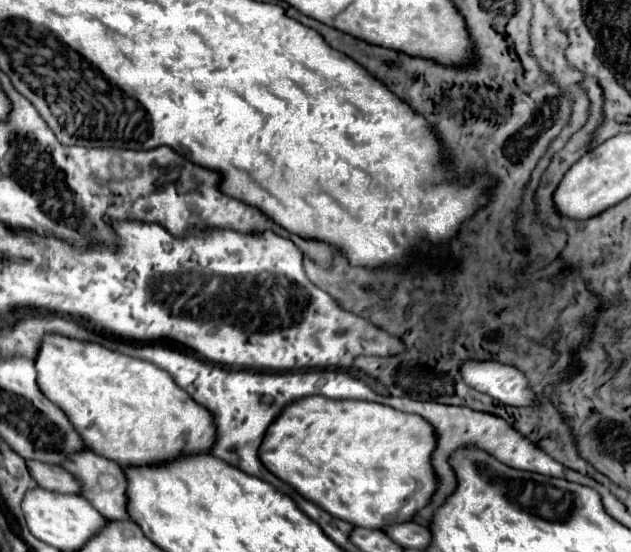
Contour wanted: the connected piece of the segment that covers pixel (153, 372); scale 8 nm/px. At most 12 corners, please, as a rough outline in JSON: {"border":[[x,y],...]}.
{"border":[[44,335],[36,385],[120,465],[210,451],[164,369]]}

